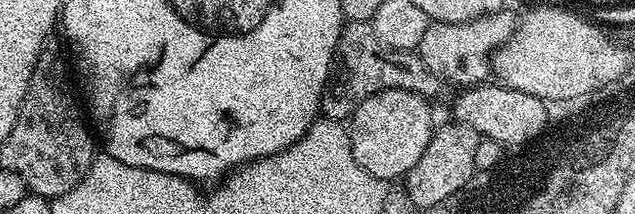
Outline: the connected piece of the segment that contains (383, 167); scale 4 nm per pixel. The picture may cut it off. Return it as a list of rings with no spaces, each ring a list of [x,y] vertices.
[[[386,90],[369,96],[349,119],[353,156],[365,172],[384,180],[402,179],[415,167],[433,133],[428,99],[411,90]]]

